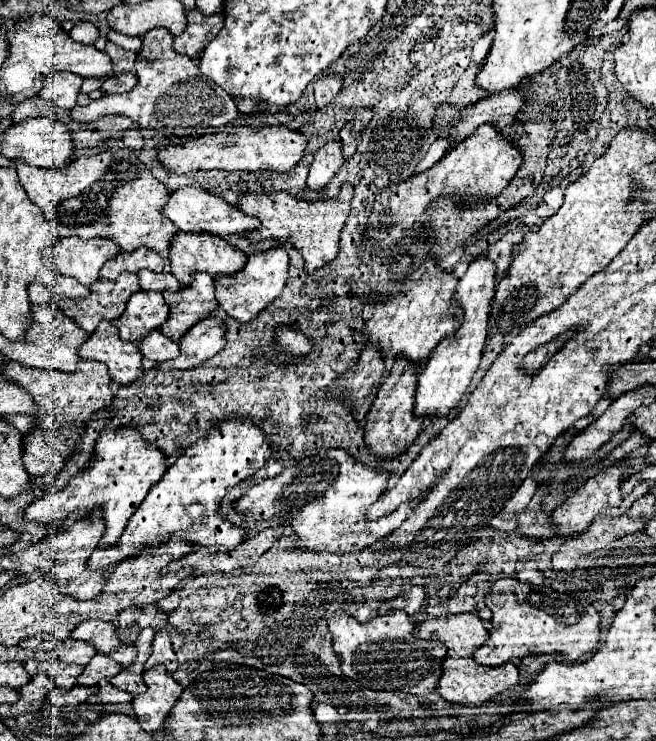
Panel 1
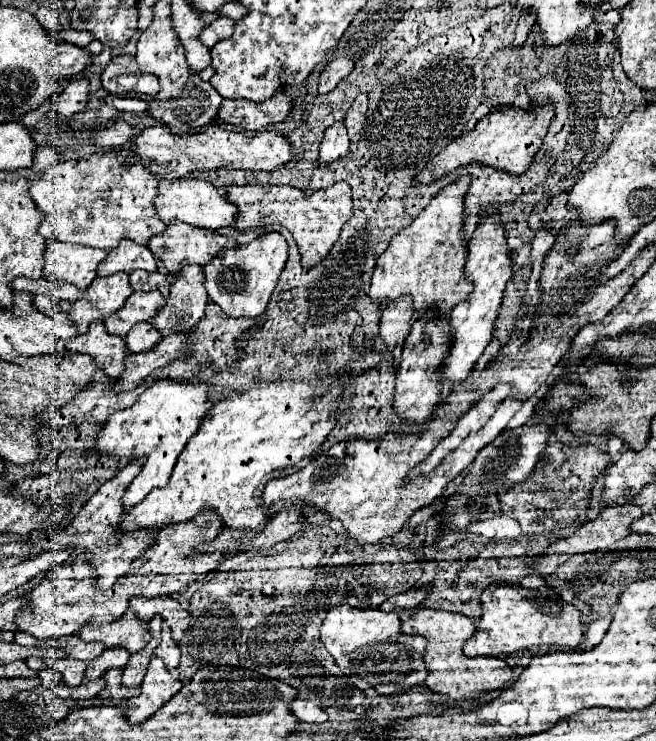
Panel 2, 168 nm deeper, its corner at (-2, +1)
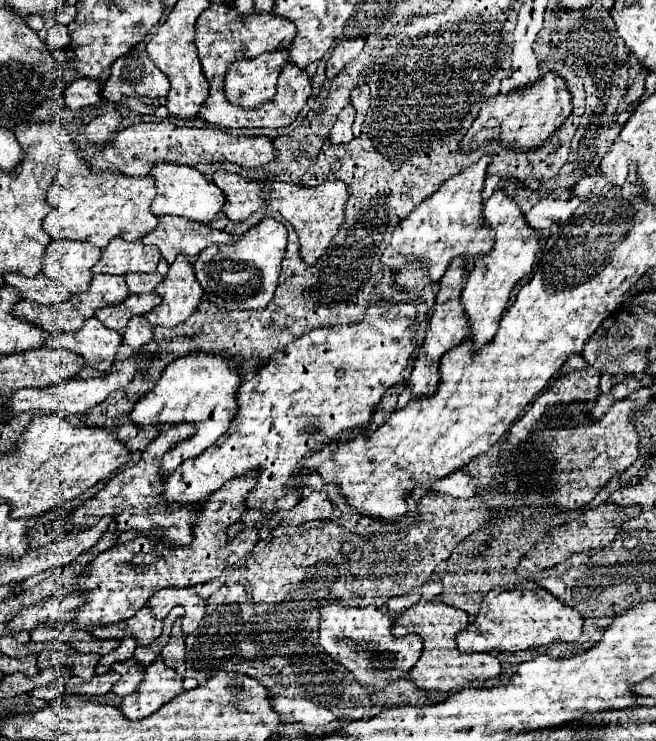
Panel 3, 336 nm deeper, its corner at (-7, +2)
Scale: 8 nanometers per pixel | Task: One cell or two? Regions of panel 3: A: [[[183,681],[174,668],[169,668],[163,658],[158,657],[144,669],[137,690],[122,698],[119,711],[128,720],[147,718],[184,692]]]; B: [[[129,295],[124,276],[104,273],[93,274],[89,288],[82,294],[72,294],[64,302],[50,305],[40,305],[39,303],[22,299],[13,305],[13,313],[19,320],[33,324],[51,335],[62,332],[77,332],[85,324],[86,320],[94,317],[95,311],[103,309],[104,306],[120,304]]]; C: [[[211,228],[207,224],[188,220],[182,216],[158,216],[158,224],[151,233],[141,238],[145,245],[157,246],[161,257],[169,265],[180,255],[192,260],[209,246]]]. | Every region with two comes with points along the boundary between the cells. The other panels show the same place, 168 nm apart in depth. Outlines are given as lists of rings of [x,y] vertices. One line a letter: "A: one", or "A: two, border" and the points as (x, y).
A: one
B: one
C: one

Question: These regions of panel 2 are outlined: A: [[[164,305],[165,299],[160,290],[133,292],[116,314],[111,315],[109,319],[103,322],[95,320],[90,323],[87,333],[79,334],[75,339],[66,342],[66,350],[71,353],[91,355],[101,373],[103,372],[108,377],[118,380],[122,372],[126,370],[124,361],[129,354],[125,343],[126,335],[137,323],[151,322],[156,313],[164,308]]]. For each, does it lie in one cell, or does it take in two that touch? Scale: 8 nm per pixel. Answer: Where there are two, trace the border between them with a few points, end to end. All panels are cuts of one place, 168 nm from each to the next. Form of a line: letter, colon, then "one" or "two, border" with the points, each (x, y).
A: two, border (103, 322), (103, 325), (111, 334), (124, 338)

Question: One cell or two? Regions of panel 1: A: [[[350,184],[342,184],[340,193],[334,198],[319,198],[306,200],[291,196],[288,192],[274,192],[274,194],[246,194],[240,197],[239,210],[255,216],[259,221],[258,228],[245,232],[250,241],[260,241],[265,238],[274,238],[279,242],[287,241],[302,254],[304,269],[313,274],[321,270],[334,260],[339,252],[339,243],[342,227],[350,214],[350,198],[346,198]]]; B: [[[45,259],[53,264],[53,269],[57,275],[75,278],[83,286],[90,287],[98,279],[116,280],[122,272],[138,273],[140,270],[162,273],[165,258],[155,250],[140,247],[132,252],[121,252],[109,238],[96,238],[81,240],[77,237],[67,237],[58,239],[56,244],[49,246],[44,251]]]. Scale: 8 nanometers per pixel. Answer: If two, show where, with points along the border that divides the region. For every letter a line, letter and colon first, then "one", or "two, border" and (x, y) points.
A: one
B: two, border (120, 251), (113, 255), (98, 270), (99, 278)

